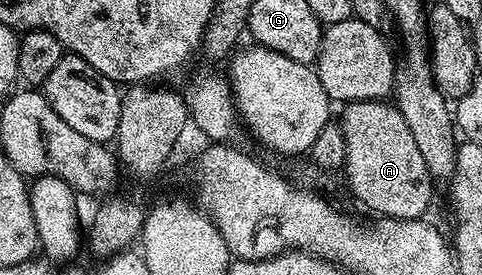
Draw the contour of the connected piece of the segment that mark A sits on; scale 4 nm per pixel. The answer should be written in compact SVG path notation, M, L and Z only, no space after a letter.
M386 100L381 101L353 101L342 106L343 134L345 135L345 163L342 176L347 176L347 185L351 193L367 209L372 209L372 214L379 217L396 217L397 219L420 220L423 213L431 205L431 172L425 167L425 158L417 148L417 142L409 131L409 126L396 109L394 104Z

